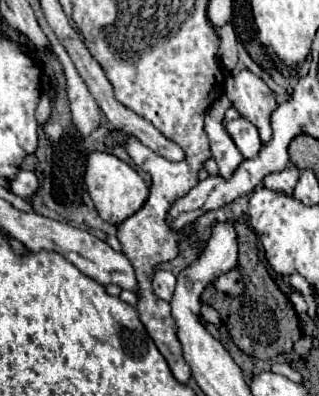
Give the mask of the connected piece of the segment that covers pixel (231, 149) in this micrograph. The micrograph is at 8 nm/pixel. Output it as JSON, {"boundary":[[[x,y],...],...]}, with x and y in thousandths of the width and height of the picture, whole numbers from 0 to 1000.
{"boundary":[[[699,240],[655,270],[643,290],[643,331],[655,341],[661,386],[687,417],[693,447],[724,447],[724,437],[737,437],[737,427],[762,407],[762,391],[749,386],[743,366],[730,361],[730,351],[699,321],[699,290],[718,270],[724,270],[724,255],[712,255],[712,240]]]}

